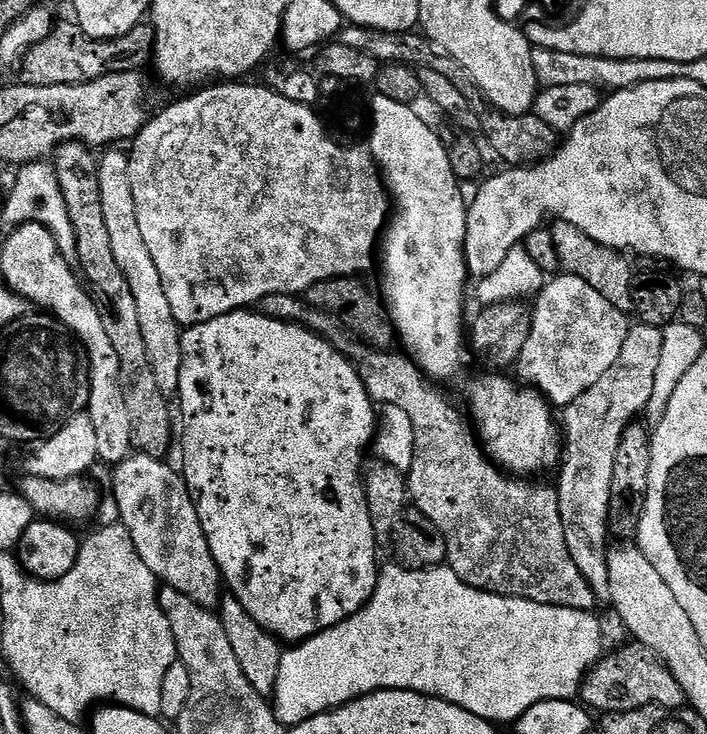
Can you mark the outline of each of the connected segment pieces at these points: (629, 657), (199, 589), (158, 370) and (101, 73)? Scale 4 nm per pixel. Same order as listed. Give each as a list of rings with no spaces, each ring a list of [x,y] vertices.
[[[628,642],[625,648],[620,648],[609,656],[608,653],[601,655],[584,677],[579,699],[589,709],[597,708],[600,714],[638,710],[651,704],[659,708],[680,710],[686,704],[682,686],[678,686],[668,667],[649,648],[635,642]]]
[[[133,454],[115,465],[110,494],[117,500],[120,521],[134,538],[134,546],[161,585],[186,594],[198,606],[212,610],[222,599],[220,567],[210,554],[196,504],[179,471],[163,459]]]
[[[112,148],[112,149],[109,149],[108,151],[105,151],[101,155],[101,158],[99,159],[99,162],[98,162],[99,163],[99,193],[102,199],[102,214],[103,214],[103,218],[105,219],[106,230],[108,230],[108,233],[109,233],[110,246],[113,247],[114,258],[117,259],[119,269],[122,270],[123,276],[128,281],[130,285],[130,290],[133,291],[134,302],[135,302],[136,309],[138,311],[138,322],[141,325],[142,338],[143,338],[143,342],[146,345],[147,358],[150,361],[151,370],[154,373],[154,380],[157,383],[159,390],[162,391],[162,394],[164,396],[172,398],[179,393],[179,388],[180,388],[180,380],[181,380],[180,338],[181,338],[182,332],[179,324],[177,324],[175,318],[172,316],[172,311],[170,310],[170,302],[167,301],[164,292],[161,290],[161,275],[157,273],[157,266],[154,264],[153,259],[150,258],[150,252],[146,250],[146,244],[142,239],[142,230],[139,229],[139,225],[136,220],[135,208],[133,206],[132,187],[130,186],[130,180],[129,180],[129,162],[128,162],[129,155],[125,151],[124,153],[120,152],[120,150],[121,149],[118,149],[118,148]]]
[[[75,22],[57,23],[51,34],[42,38],[22,58],[24,64],[23,83],[34,86],[62,86],[63,84],[85,84],[98,78],[117,76],[120,72],[139,72],[149,67],[156,47],[156,34],[152,25],[141,22],[126,34],[113,40],[92,40]]]

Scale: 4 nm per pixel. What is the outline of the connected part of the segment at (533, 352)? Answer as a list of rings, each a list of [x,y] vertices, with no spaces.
[[[559,275],[543,285],[535,297],[536,305],[531,305],[530,336],[516,359],[514,372],[549,404],[563,410],[617,361],[630,321],[626,313],[610,306],[590,282],[582,282],[577,276]]]

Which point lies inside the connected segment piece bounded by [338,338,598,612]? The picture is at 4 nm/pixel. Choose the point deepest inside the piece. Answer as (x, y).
(503, 534)

